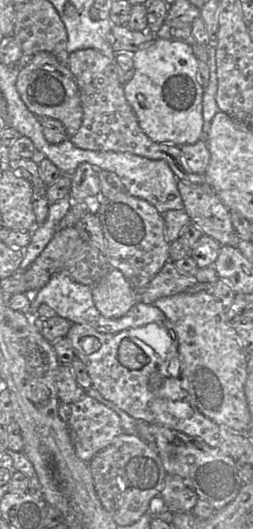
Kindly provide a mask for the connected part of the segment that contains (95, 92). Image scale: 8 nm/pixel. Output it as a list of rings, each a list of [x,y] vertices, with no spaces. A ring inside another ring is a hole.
[[[92,48],[76,50],[69,54],[68,68],[77,84],[83,109],[81,125],[70,137],[76,147],[92,151],[129,152],[150,159],[161,159],[167,162],[177,180],[207,185],[204,174],[194,173],[188,168],[180,146],[155,142],[141,130],[133,109],[125,98],[124,85],[119,81],[114,58],[106,57]]]

